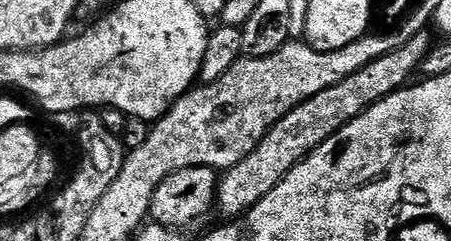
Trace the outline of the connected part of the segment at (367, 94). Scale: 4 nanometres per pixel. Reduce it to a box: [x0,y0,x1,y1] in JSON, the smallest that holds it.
[215,31,433,218]

